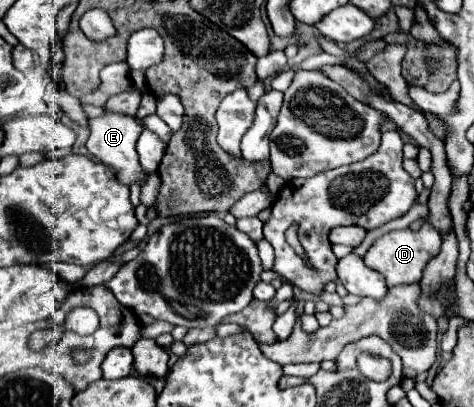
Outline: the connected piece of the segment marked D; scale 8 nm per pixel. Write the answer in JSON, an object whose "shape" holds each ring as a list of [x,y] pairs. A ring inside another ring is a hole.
{"shape":[[[423,222],[421,230],[417,232],[411,232],[409,228],[405,230],[393,230],[393,232],[387,232],[385,236],[381,236],[371,248],[369,252],[365,254],[365,264],[377,272],[381,272],[391,286],[399,286],[399,284],[413,284],[413,282],[419,282],[421,276],[423,276],[423,268],[427,266],[427,262],[431,258],[437,256],[437,252],[441,250],[441,236],[439,232],[429,224],[429,222]]]}

